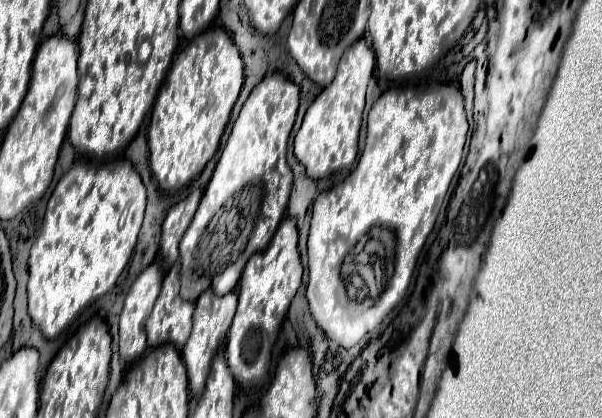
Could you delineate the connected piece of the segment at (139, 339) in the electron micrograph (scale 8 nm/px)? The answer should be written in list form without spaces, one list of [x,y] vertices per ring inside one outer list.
[[[154,259],[132,283],[124,307],[120,313],[120,357],[126,363],[134,363],[142,357],[146,349],[146,317],[150,315],[154,301],[160,295],[162,289],[162,263],[160,259]]]

